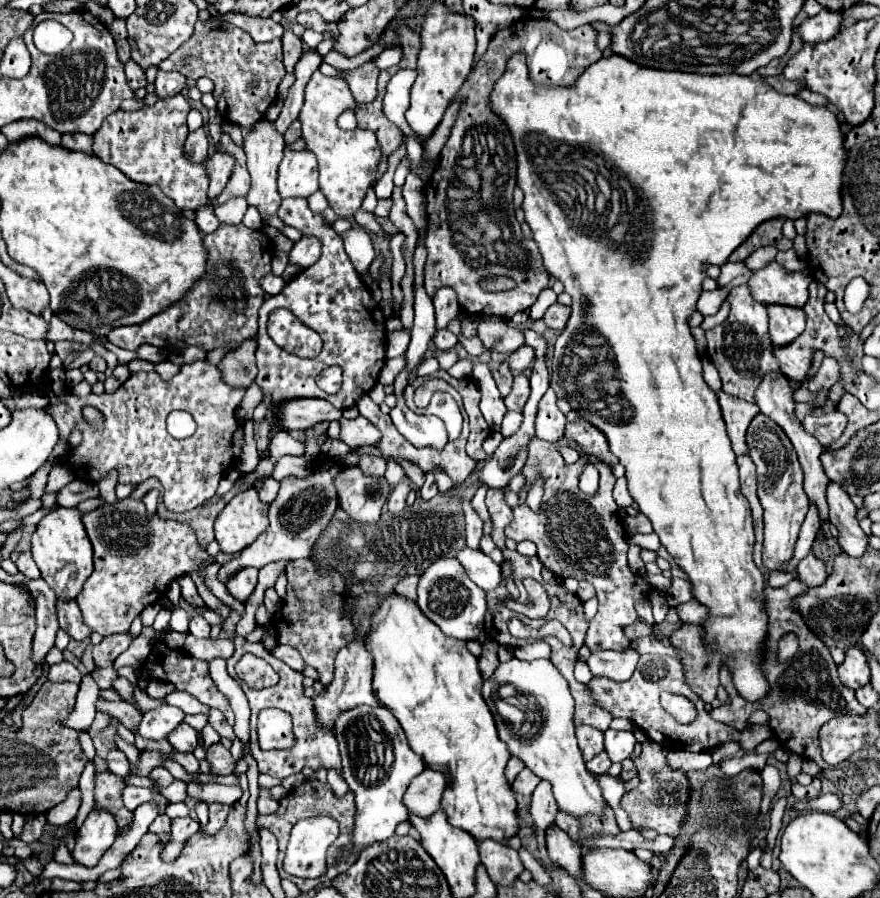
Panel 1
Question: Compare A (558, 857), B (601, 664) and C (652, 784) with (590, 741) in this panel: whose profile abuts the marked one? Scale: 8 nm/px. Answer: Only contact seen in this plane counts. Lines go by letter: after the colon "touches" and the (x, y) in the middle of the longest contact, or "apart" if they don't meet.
A: apart
B: apart
C: apart

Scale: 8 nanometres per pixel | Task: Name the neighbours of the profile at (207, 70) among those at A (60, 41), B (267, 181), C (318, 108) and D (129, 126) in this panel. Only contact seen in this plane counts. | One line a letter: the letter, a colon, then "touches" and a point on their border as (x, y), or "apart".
A: apart
B: touches (256, 122)
C: apart
D: apart

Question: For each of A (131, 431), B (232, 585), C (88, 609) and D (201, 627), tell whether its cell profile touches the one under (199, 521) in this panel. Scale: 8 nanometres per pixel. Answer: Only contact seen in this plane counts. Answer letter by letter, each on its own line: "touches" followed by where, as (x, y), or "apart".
A: touches (189, 509)
B: apart
C: touches (185, 526)
D: apart

